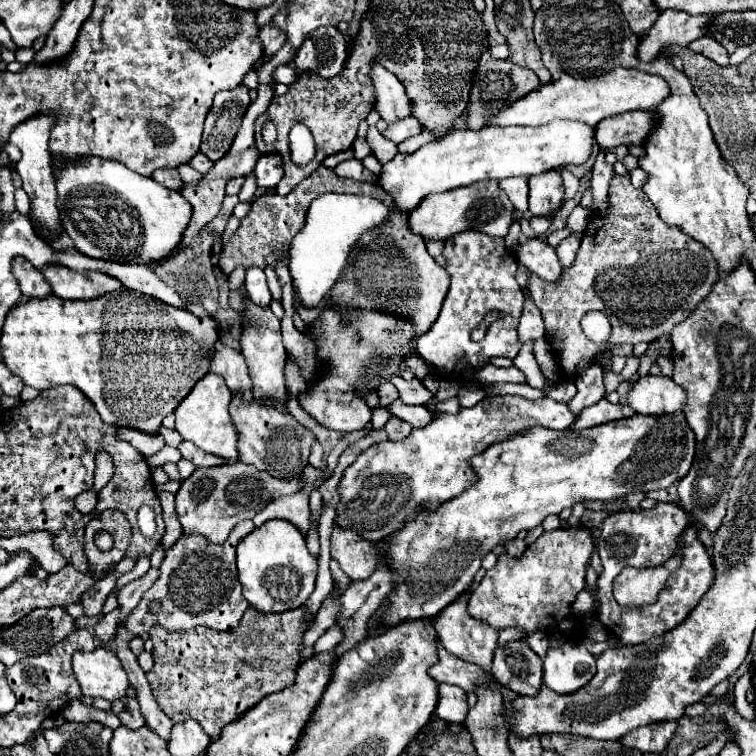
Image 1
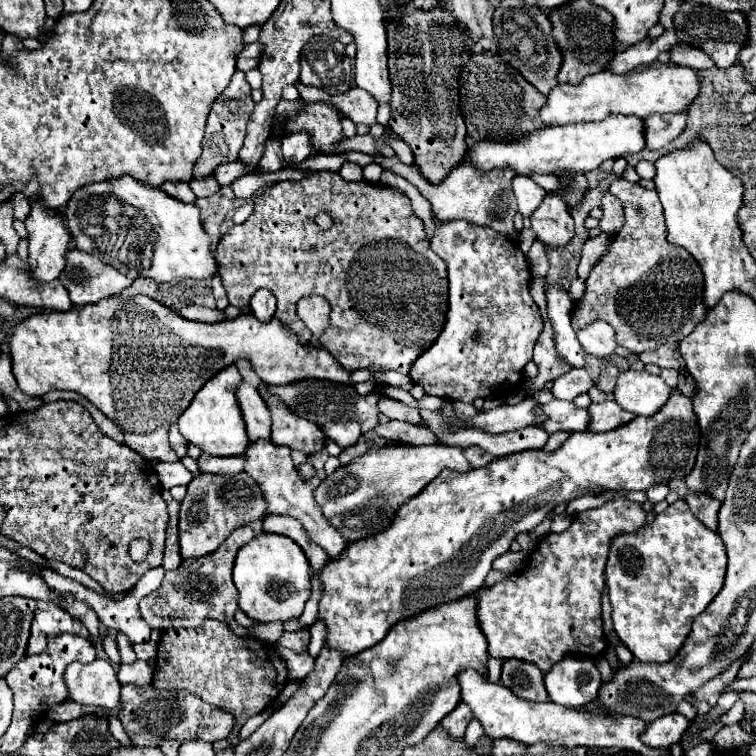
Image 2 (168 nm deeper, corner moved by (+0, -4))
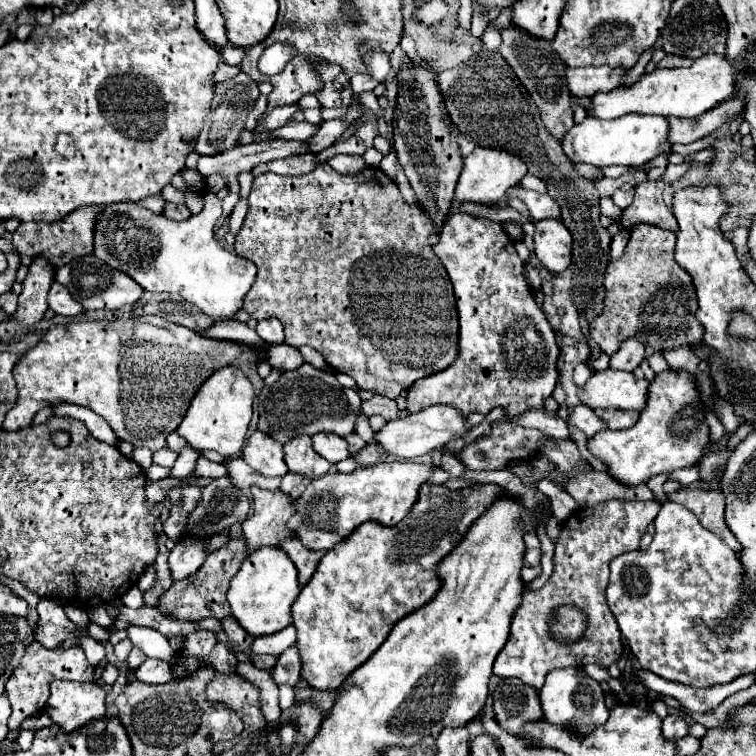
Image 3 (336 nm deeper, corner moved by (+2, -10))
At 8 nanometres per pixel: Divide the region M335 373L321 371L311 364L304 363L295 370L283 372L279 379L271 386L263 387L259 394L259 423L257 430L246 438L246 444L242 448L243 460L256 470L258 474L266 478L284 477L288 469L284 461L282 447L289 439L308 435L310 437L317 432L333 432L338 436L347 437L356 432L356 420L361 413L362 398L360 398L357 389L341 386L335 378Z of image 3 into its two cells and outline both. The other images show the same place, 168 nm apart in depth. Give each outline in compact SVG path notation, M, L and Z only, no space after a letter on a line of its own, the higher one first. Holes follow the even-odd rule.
M308 363L283 372L274 384L263 387L259 394L257 429L284 445L289 439L301 435L312 437L322 431L344 437L355 433L356 420L362 415L362 398L357 389L341 386L334 374L318 370Z
M257 429L246 438L242 457L253 470L266 478L284 477L288 469L282 453L283 446L284 444L271 438L270 434Z

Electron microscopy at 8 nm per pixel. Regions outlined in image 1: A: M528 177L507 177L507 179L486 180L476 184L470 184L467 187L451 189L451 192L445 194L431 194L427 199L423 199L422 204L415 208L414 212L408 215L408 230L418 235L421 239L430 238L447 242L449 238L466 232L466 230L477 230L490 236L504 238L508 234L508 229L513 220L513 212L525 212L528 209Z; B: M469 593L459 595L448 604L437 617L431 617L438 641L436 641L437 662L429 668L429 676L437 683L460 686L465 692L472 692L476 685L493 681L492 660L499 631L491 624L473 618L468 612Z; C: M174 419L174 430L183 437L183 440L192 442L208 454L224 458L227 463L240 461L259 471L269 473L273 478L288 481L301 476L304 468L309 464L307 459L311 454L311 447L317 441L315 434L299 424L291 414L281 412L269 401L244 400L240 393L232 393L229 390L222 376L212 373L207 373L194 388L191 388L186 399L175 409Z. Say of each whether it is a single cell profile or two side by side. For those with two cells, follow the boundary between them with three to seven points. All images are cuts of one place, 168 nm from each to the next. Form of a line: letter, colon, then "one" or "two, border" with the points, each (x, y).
A: two, border (498, 181), (497, 184), (506, 195), (514, 210)
B: two, border (438, 641), (452, 654), (467, 662), (478, 665), (489, 680)
C: two, border (232, 393), (227, 409), (236, 431), (235, 447), (238, 451), (238, 460)

